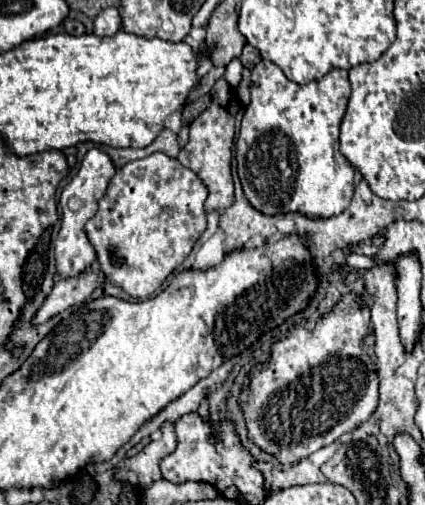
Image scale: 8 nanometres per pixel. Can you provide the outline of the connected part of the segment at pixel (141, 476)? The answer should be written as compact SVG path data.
M166 422L162 426L162 432L164 432L162 440L154 440L136 456L126 458L122 468L116 466L116 478L126 480L126 482L136 484L136 486L144 486L144 488L156 480L160 480L162 474L160 474L158 464L166 454L170 454L176 448L174 426L170 422Z

